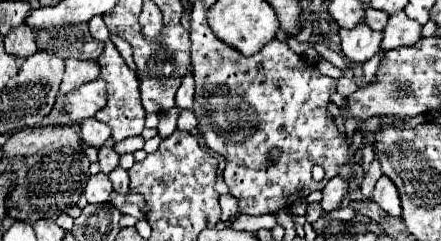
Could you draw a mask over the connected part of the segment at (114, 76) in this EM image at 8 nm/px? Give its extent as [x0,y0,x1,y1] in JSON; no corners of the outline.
[96,42,146,142]

